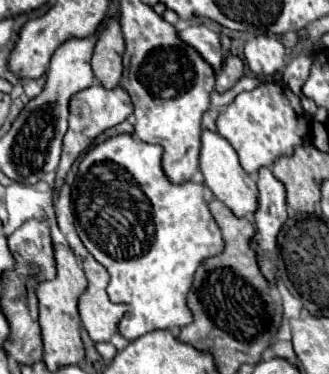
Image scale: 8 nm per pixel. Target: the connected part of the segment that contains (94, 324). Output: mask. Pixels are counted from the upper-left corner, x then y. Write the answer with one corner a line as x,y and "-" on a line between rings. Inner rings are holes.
92,255
82,261
82,269
88,277
88,289
80,297
80,317
84,329
94,343
108,343
110,337
118,333
118,323
124,315
124,307
114,305
108,299
108,271

